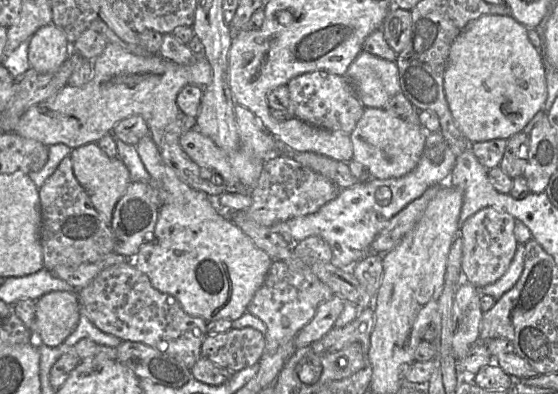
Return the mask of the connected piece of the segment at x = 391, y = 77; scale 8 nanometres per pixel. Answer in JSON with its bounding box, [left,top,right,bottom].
[345,50,400,108]

